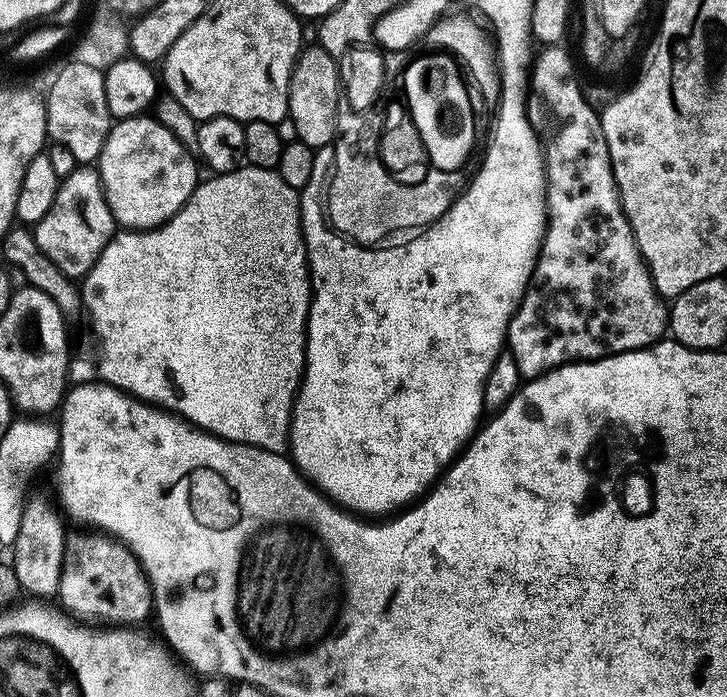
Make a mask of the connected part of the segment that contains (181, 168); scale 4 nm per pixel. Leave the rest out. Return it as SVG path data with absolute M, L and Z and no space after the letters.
M148 114L116 120L100 151L98 171L117 225L128 230L159 228L185 204L197 186L197 161L166 126Z

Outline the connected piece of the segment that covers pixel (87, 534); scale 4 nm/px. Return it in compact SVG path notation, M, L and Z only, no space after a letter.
M92 530L76 531L80 532L74 533L73 536L71 533L66 539L64 562L61 566L58 600L69 608L67 611L77 621L91 622L96 626L136 626L132 624L142 623L147 616L149 619L154 612L152 588L149 586L148 578L144 575L144 570L135 554L119 540L107 534L97 534Z

